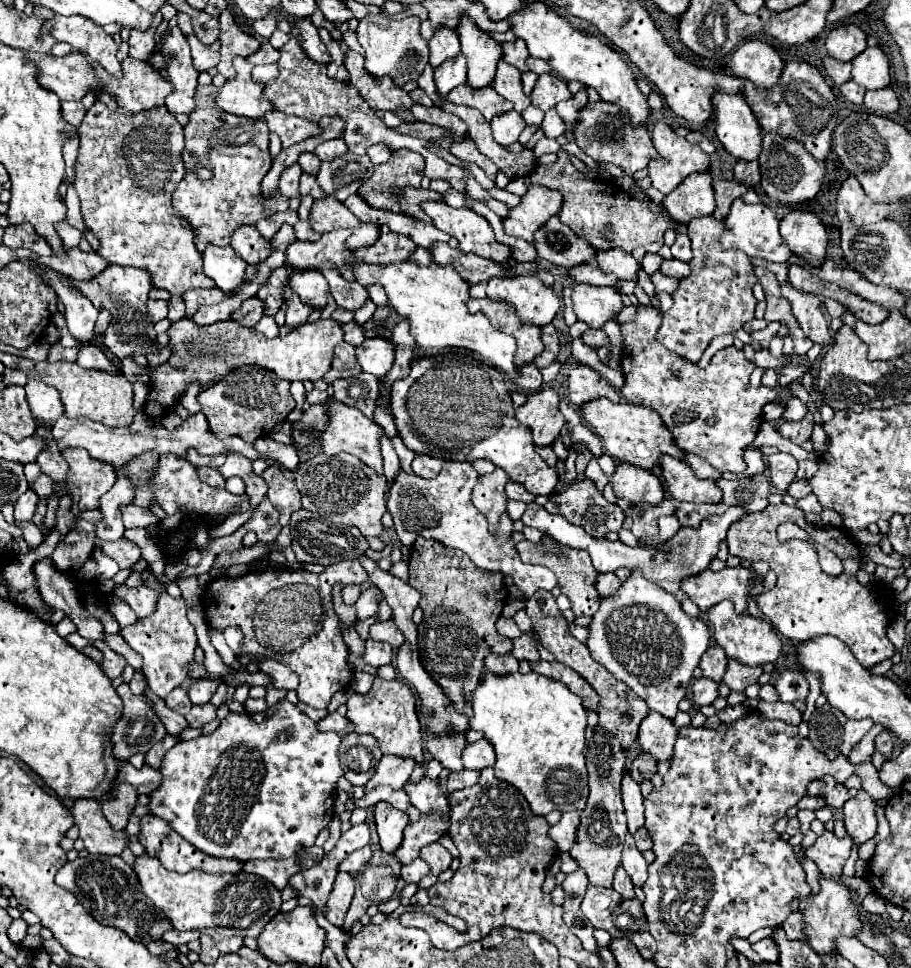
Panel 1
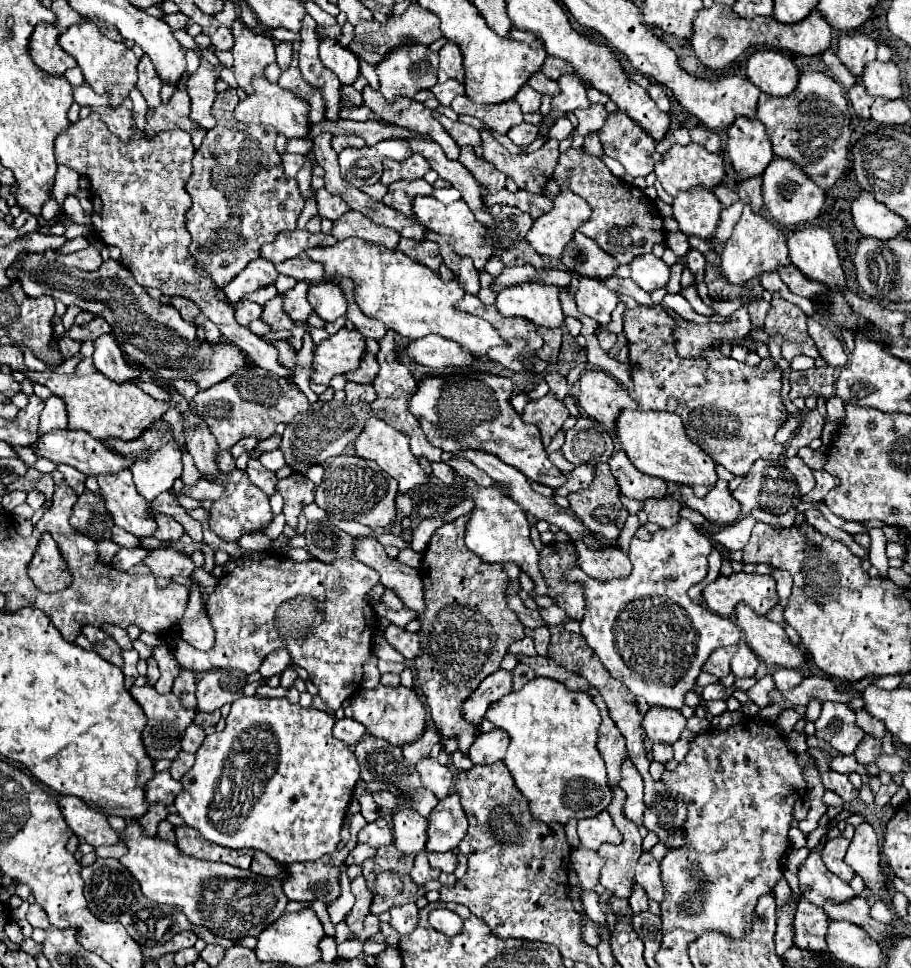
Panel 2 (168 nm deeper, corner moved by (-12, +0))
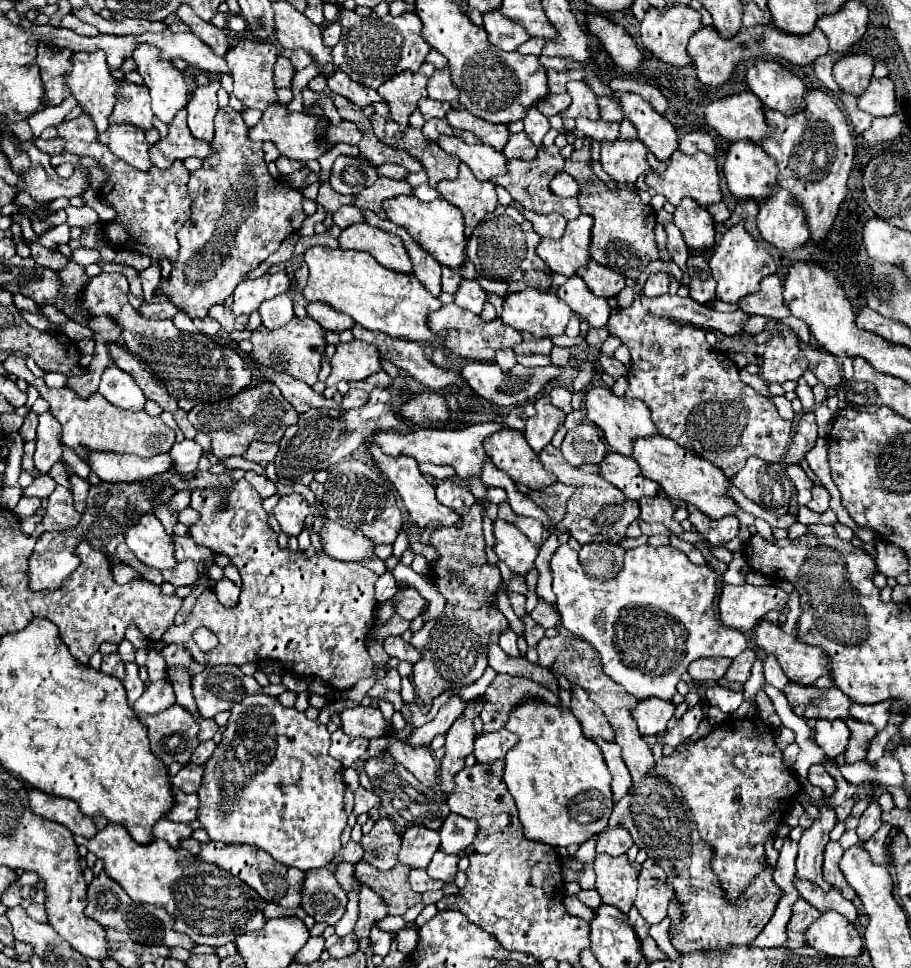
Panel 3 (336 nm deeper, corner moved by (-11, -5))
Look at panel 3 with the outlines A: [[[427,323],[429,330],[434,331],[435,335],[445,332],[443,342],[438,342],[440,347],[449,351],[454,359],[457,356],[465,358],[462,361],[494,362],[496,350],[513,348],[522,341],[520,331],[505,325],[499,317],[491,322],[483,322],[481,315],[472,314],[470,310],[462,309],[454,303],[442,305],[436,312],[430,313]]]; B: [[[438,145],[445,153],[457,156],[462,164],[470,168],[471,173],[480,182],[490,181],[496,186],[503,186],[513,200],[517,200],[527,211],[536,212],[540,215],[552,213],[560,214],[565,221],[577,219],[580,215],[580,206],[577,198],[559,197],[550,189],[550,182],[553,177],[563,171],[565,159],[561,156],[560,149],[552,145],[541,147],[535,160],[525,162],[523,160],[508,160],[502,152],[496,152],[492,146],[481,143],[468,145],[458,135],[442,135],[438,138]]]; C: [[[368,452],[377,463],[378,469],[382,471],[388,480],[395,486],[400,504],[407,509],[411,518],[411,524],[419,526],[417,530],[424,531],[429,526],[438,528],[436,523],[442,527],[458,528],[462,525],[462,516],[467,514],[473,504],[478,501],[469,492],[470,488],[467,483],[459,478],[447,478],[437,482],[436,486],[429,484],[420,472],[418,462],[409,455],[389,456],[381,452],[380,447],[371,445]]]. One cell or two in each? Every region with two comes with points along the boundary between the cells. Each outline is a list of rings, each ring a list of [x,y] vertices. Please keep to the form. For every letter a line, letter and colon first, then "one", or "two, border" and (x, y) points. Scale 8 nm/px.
A: one
B: two, border (508, 160), (505, 172), (489, 180)
C: two, border (434, 487), (436, 499), (461, 516)

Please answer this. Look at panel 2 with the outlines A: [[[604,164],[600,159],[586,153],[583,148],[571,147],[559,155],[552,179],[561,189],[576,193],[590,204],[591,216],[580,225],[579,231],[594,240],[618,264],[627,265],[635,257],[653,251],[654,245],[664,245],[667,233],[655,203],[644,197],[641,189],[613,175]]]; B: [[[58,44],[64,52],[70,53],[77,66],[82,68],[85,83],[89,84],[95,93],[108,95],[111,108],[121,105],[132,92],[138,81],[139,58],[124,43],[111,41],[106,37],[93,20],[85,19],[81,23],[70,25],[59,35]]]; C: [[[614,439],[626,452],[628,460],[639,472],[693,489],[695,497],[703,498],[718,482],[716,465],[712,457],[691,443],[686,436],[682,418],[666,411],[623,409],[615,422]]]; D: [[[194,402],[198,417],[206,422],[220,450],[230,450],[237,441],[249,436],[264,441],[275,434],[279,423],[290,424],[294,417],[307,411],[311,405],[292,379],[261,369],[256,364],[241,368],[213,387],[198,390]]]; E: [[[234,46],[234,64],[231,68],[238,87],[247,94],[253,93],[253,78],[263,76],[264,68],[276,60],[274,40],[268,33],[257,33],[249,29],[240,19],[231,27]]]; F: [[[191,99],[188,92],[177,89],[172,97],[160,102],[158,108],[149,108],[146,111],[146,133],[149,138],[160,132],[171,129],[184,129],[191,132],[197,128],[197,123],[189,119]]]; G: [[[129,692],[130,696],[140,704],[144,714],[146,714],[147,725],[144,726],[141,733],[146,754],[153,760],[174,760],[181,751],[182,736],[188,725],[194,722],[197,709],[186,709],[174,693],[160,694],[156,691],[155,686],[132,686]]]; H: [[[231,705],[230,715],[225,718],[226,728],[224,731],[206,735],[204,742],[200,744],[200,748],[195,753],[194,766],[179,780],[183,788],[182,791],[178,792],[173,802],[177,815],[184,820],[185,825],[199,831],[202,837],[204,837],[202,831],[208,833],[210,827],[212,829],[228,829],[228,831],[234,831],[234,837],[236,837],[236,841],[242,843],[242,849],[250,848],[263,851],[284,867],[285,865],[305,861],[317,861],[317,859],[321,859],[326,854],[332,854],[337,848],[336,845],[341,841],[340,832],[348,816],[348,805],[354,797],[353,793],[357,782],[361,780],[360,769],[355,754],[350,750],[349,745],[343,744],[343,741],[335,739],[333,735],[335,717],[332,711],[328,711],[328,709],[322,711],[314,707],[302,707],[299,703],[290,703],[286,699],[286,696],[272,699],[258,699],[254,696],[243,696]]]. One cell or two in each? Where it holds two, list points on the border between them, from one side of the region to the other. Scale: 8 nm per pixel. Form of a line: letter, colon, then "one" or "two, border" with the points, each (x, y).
A: one
B: one
C: one
D: one
E: one
F: one
G: one
H: one

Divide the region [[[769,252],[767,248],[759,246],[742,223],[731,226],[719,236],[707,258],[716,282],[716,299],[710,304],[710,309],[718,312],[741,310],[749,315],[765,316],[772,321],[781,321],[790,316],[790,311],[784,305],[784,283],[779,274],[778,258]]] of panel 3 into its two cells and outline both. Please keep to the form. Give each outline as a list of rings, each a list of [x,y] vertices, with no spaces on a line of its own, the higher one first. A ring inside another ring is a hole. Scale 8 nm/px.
[[[742,223],[731,226],[719,236],[710,257],[707,258],[711,275],[716,282],[716,299],[730,305],[737,305],[740,300],[757,292],[761,279],[780,270],[777,256],[769,252],[767,248],[759,246]]]
[[[776,272],[761,279],[759,290],[740,300],[737,305],[730,305],[730,303],[715,299],[709,307],[718,312],[741,310],[749,315],[757,314],[772,321],[781,321],[790,316],[790,311],[784,305],[783,291],[783,278],[779,272]]]

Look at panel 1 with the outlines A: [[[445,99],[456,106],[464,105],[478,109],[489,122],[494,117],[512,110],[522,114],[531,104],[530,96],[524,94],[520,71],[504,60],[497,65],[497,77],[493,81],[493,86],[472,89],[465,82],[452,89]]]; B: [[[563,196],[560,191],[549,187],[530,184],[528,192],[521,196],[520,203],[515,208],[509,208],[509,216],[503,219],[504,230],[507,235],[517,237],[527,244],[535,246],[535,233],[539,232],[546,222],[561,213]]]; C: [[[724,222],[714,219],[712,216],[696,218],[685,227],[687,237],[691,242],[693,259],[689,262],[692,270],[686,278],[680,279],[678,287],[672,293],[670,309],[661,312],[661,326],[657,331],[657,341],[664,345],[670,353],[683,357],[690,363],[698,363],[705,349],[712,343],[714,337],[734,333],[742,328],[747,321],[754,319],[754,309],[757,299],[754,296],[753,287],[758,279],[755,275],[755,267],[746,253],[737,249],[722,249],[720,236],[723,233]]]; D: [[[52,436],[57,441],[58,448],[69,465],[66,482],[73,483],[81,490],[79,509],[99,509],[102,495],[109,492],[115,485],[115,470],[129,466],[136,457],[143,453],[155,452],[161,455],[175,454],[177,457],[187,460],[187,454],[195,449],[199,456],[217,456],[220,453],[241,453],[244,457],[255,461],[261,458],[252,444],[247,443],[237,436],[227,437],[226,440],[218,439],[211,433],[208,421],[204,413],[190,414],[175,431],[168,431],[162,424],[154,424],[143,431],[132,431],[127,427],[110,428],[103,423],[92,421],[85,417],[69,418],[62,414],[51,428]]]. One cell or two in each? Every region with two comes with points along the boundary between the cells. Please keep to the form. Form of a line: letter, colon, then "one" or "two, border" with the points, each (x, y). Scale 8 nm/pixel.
A: two, border (493, 86), (496, 92), (510, 102), (513, 109)
B: one
C: one
D: two, border (61, 450), (66, 447), (83, 448), (94, 458), (111, 464), (115, 469)

